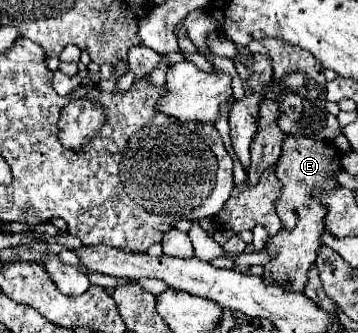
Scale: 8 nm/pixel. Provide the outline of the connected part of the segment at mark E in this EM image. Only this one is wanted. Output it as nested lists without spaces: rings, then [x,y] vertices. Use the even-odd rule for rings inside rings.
[[[287,137],[281,147],[281,159],[277,163],[277,179],[283,185],[281,197],[275,203],[275,213],[279,215],[283,229],[269,237],[265,251],[271,255],[271,261],[263,265],[263,283],[281,285],[285,291],[301,293],[307,283],[307,269],[317,257],[317,249],[321,245],[319,235],[325,231],[325,209],[313,197],[313,189],[333,189],[337,181],[333,173],[341,169],[341,153],[327,141],[313,141],[309,137]]]

